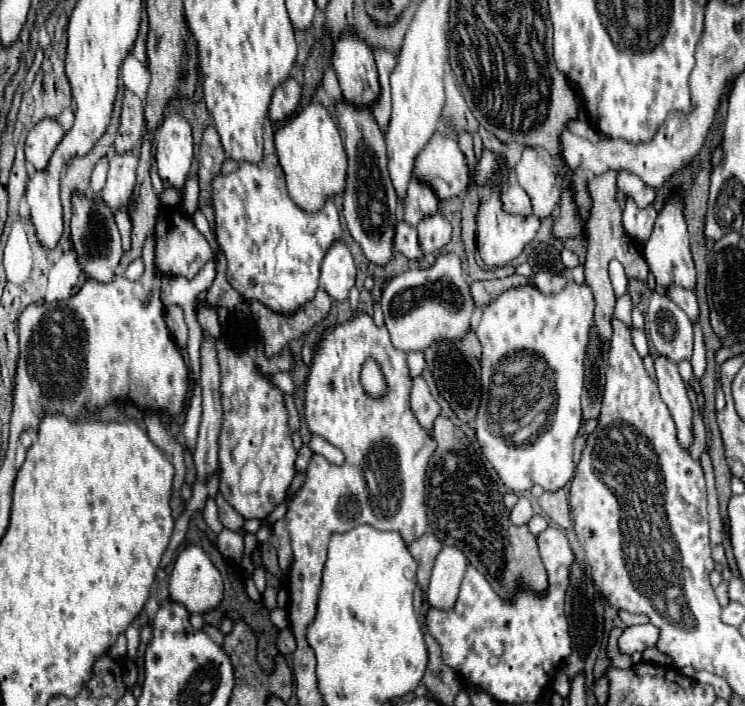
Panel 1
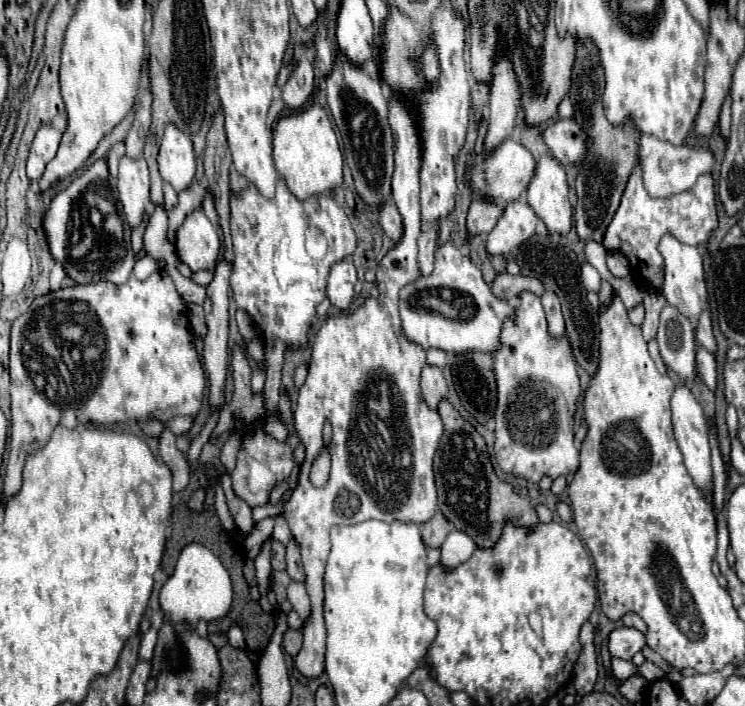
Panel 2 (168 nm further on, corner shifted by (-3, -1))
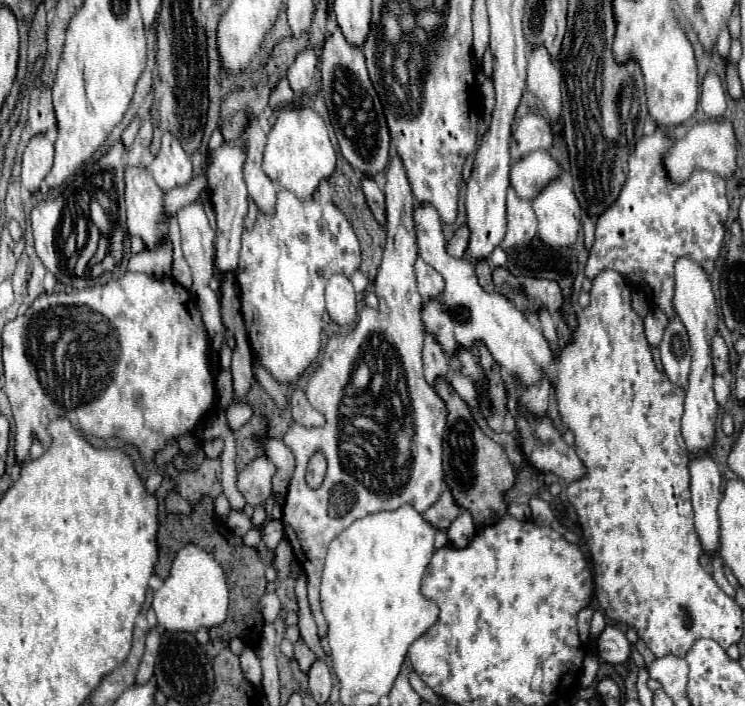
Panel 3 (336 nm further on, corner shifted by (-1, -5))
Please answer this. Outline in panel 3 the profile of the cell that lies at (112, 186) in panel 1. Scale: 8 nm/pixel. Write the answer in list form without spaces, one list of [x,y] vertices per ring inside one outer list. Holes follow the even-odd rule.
[[[143,166],[125,168],[125,206],[127,206],[127,228],[131,236],[143,238],[147,248],[155,248],[159,236],[167,238],[169,218],[163,212],[163,192]]]

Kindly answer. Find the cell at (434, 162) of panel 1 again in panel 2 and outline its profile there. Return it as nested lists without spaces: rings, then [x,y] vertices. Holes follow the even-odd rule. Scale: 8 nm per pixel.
[[[509,138],[491,156],[481,158],[481,162],[475,164],[467,172],[467,180],[475,192],[479,192],[483,196],[491,196],[497,204],[505,206],[507,202],[519,200],[525,194],[525,190],[527,190],[527,186],[535,174],[535,162],[537,160],[533,158],[533,154],[521,142]]]

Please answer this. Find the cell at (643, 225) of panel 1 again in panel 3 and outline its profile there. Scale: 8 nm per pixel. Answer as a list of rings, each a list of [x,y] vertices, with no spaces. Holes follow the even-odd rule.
[[[655,130],[651,136],[643,136],[641,142],[637,142],[635,152],[629,158],[629,174],[625,180],[625,186],[621,188],[621,194],[617,202],[601,214],[595,230],[595,246],[591,248],[591,258],[585,266],[585,276],[595,278],[601,270],[611,268],[623,274],[631,284],[641,282],[649,288],[651,300],[657,298],[657,308],[661,308],[667,318],[673,318],[673,264],[679,256],[693,258],[699,262],[705,272],[713,270],[713,260],[719,256],[725,236],[725,220],[729,214],[729,204],[725,196],[725,180],[713,172],[695,170],[693,176],[685,184],[673,184],[667,180],[665,170],[661,166],[661,158],[665,150],[673,144],[673,140],[663,130]]]

